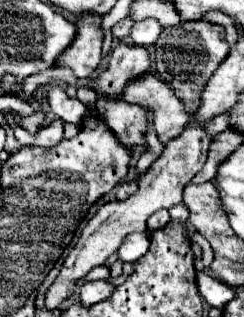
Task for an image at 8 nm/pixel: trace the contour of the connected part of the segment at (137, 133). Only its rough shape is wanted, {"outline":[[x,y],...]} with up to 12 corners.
{"outline":[[102,97],[96,109],[124,147],[144,145],[146,109]]}

